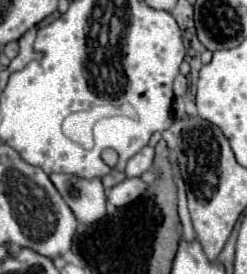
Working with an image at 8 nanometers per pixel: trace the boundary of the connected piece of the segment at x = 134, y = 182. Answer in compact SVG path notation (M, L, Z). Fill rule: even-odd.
M125 178L123 182L119 182L117 186L113 186L107 194L107 200L117 206L123 208L127 204L131 204L133 200L137 200L143 192L145 192L147 184L141 178Z

